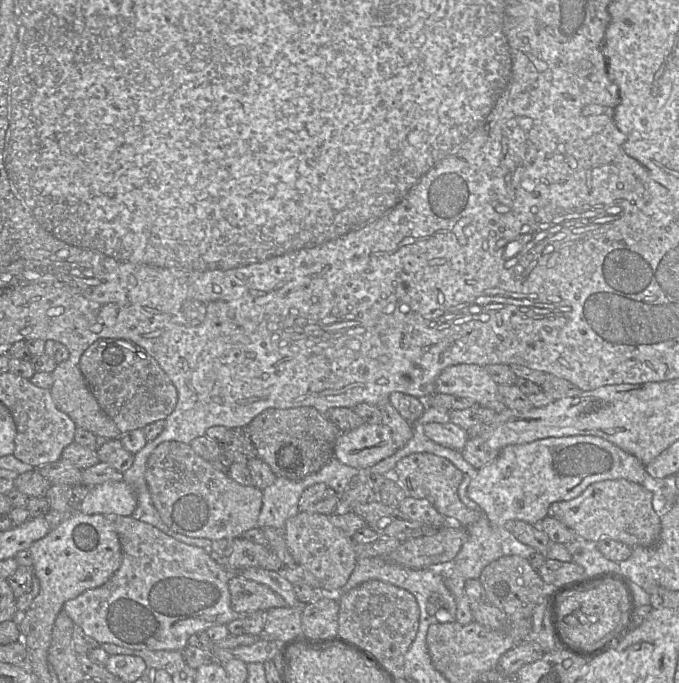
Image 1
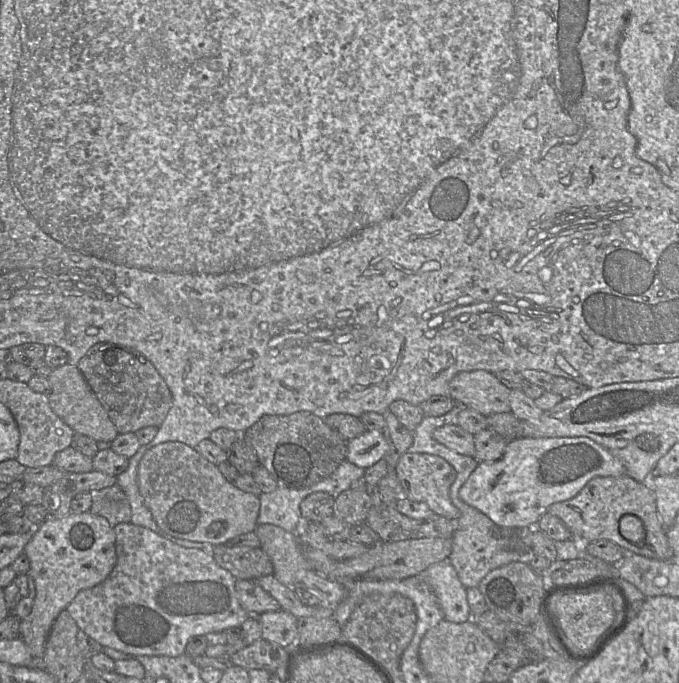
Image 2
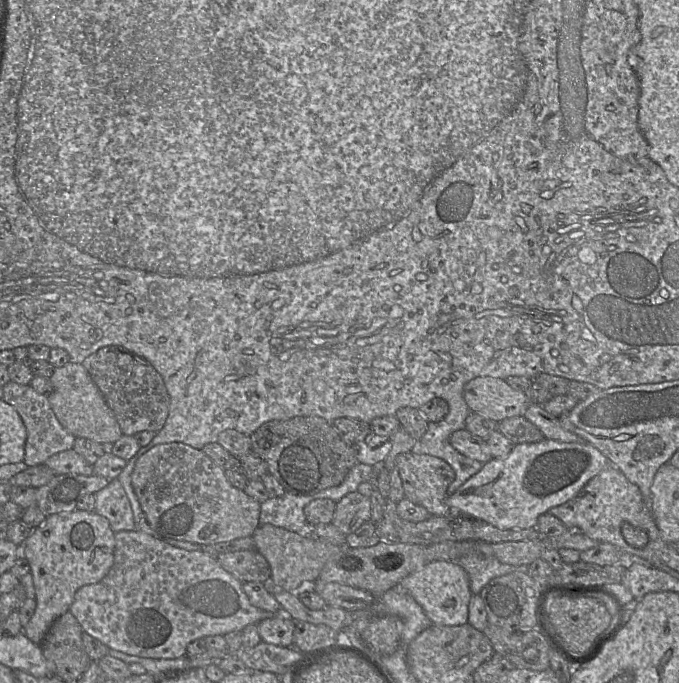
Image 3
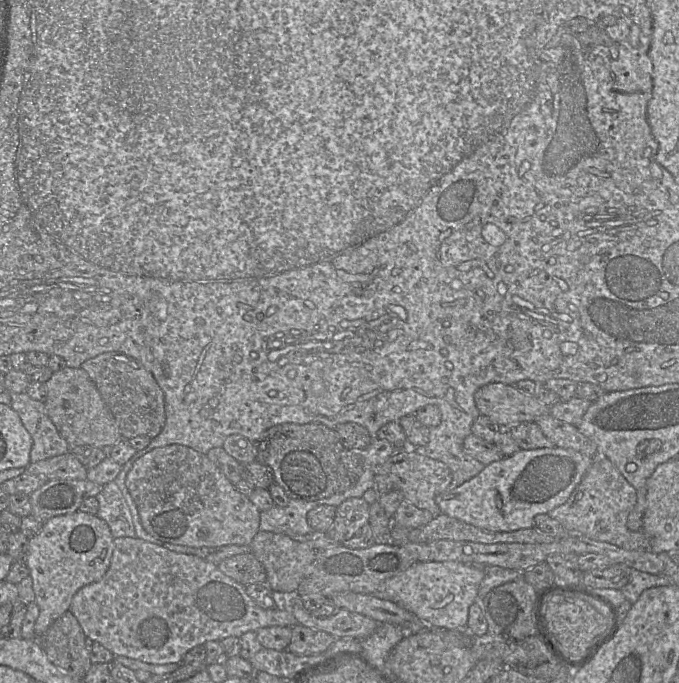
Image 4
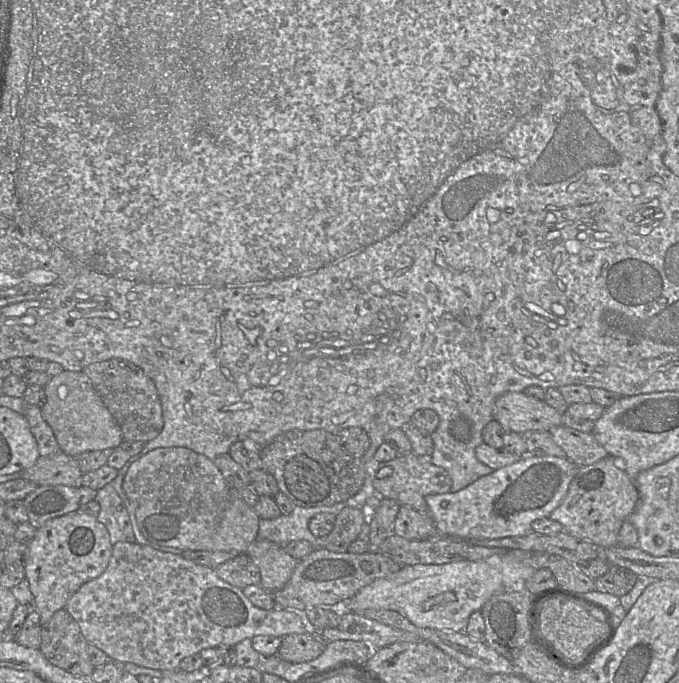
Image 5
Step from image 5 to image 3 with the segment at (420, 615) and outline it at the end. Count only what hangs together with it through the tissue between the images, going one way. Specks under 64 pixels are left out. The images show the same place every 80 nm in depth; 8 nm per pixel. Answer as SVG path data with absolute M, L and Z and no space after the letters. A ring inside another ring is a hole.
M454 561L428 562L424 567L403 578L398 587L410 594L428 618L438 626L460 626L468 623L468 606L472 596L467 572Z

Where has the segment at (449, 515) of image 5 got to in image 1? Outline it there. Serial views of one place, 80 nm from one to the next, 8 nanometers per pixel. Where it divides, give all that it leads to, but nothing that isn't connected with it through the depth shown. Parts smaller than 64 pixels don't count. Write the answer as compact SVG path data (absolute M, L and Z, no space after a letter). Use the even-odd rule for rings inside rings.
M593 435L548 437L503 448L494 461L478 469L467 494L496 526L504 527L510 520L539 525L550 515L552 503L574 499L595 482L615 479L645 485L652 478L634 455L604 438Z

